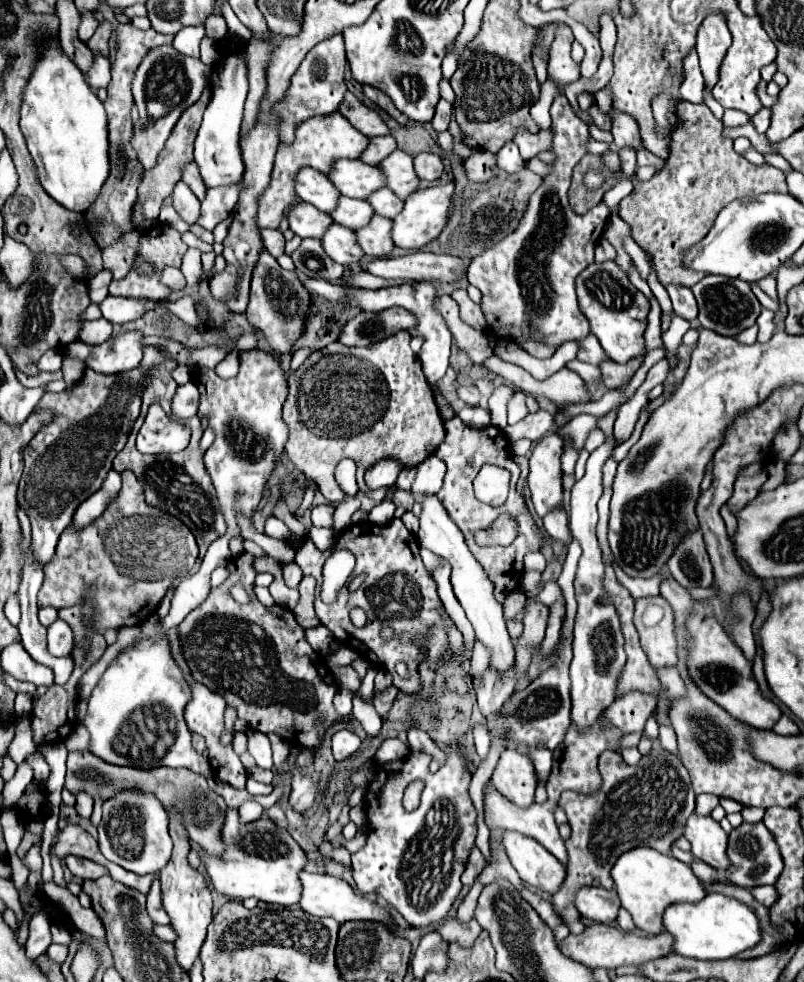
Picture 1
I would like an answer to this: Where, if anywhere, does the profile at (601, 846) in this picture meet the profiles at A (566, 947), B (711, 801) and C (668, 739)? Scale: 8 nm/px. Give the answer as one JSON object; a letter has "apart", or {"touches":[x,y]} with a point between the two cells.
{"A":{"touches":[579,933]},"B":{"touches":[694,803]},"C":{"touches":[667,750]}}

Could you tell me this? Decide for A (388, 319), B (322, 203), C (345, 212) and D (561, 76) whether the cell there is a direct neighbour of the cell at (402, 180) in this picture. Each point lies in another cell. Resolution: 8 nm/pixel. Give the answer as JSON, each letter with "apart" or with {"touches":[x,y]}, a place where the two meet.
{"A":"apart","B":"apart","C":"apart","D":"apart"}

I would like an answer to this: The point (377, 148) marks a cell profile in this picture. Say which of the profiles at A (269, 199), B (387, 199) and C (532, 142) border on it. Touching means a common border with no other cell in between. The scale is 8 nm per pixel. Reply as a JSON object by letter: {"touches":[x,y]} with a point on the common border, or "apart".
{"A":{"touches":[365,148]},"B":"apart","C":"apart"}

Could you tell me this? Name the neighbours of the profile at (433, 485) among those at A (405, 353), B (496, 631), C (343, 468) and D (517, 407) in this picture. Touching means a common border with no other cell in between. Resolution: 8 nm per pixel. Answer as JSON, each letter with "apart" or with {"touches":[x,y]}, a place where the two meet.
{"A":{"touches":[424,459]},"B":{"touches":[428,492]},"C":"apart","D":"apart"}

